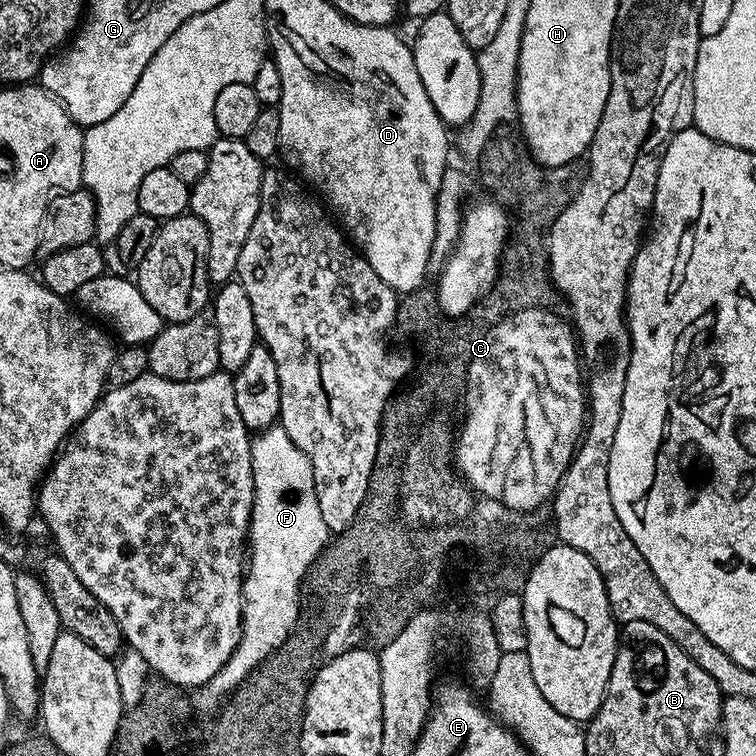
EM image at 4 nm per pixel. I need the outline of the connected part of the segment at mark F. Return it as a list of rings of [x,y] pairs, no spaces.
[[[273,426],[264,429],[252,440],[252,473],[254,474],[254,502],[252,503],[252,524],[248,527],[250,541],[250,559],[246,564],[244,578],[244,621],[240,644],[234,654],[203,685],[199,693],[204,704],[219,705],[229,694],[236,691],[237,686],[266,659],[285,638],[292,633],[296,619],[300,613],[300,586],[308,568],[316,561],[318,554],[330,539],[326,522],[322,522],[322,510],[318,510],[316,501],[316,479],[312,473],[310,462],[294,442],[285,434],[283,428]]]

